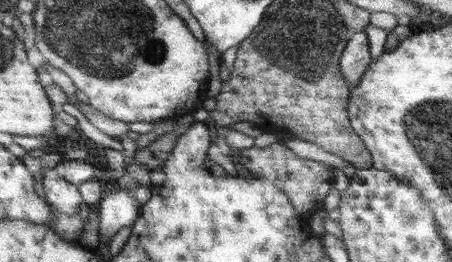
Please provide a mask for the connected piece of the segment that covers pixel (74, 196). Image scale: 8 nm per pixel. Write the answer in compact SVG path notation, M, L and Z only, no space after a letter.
M54 162L48 168L43 168L42 185L45 190L45 200L56 212L63 212L69 216L79 214L83 206L83 196L77 185L65 180L54 167Z

